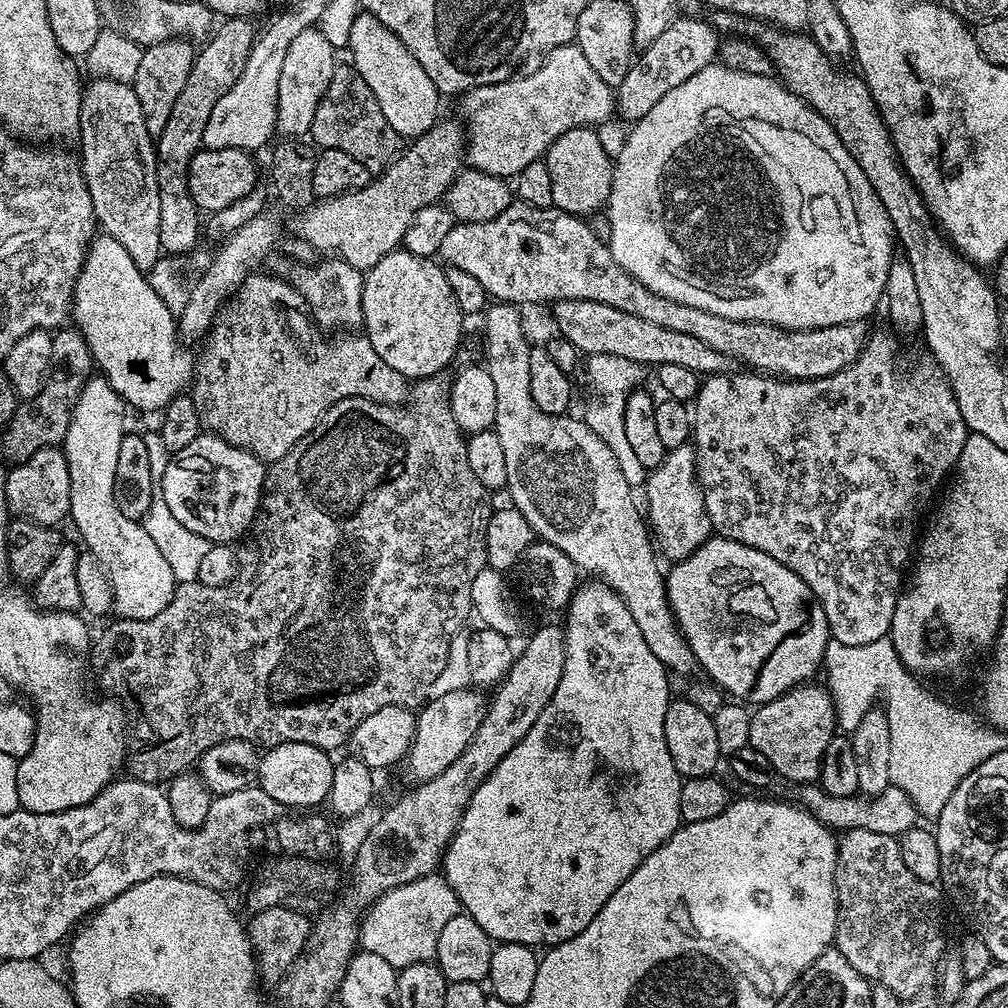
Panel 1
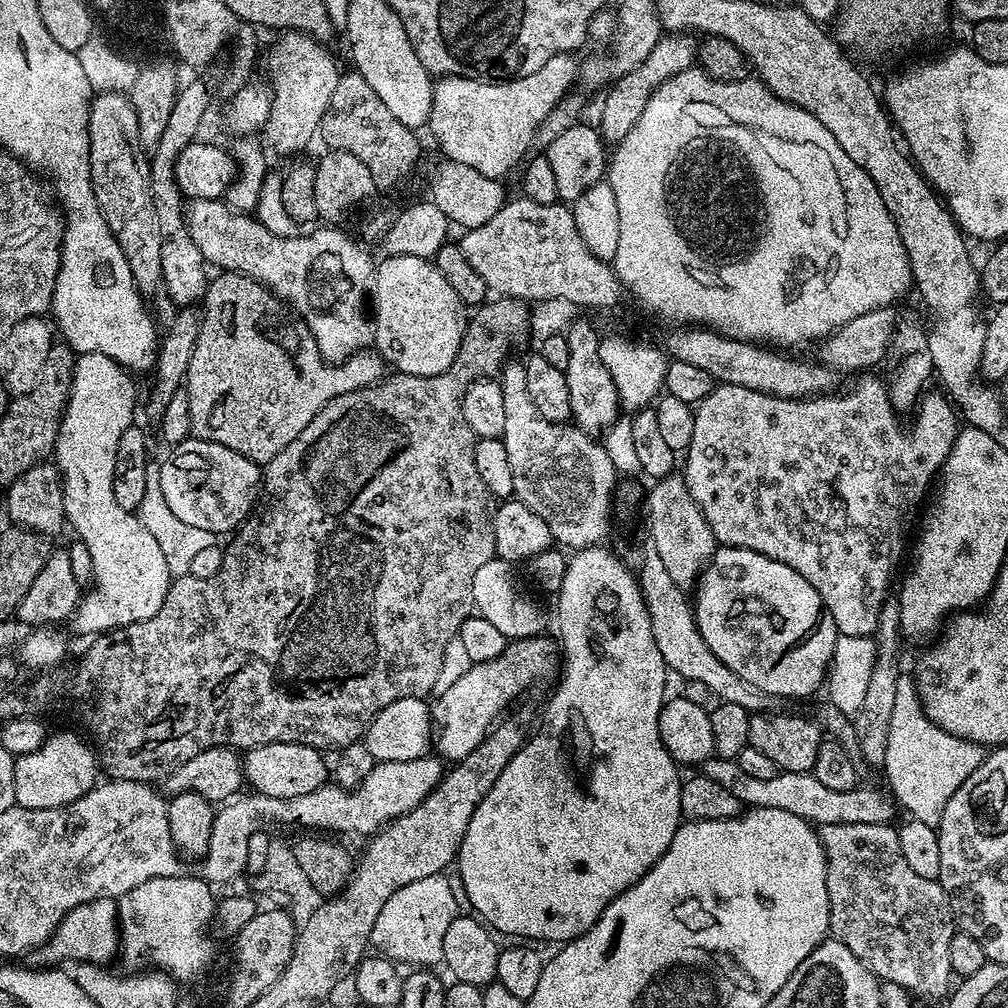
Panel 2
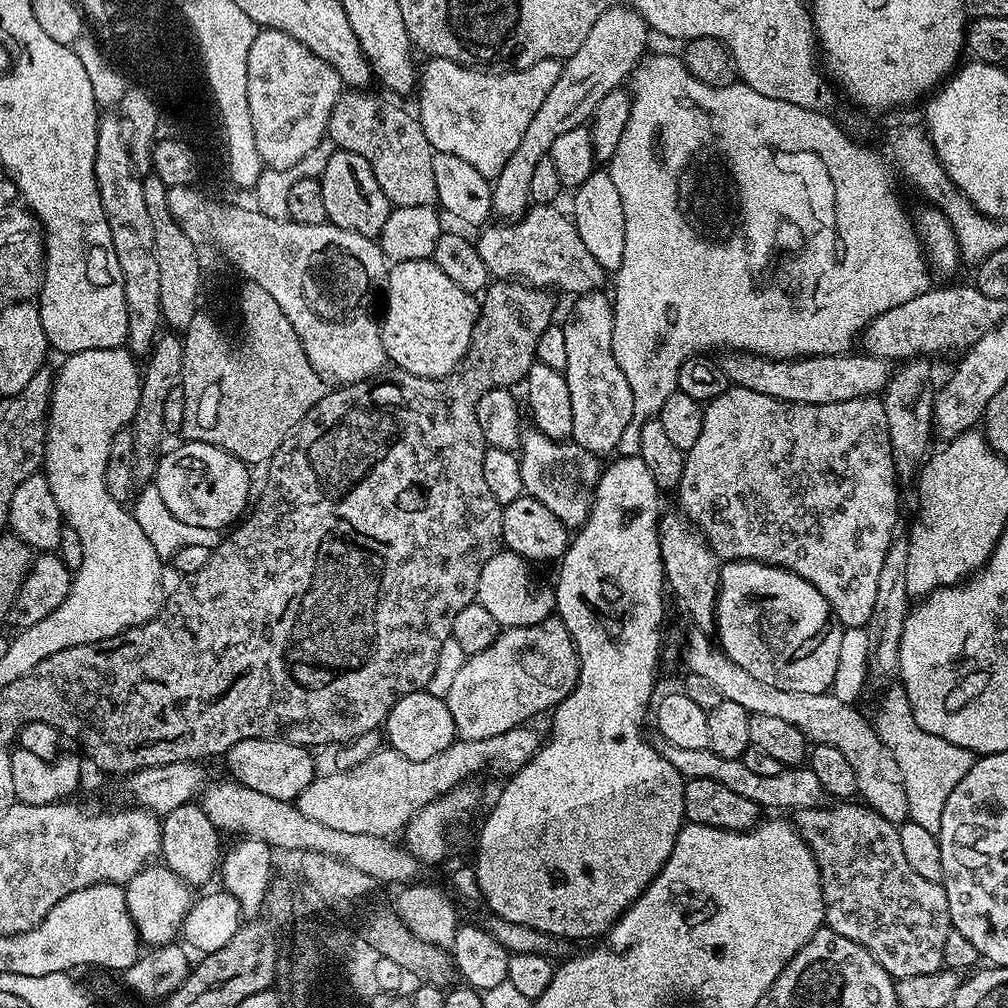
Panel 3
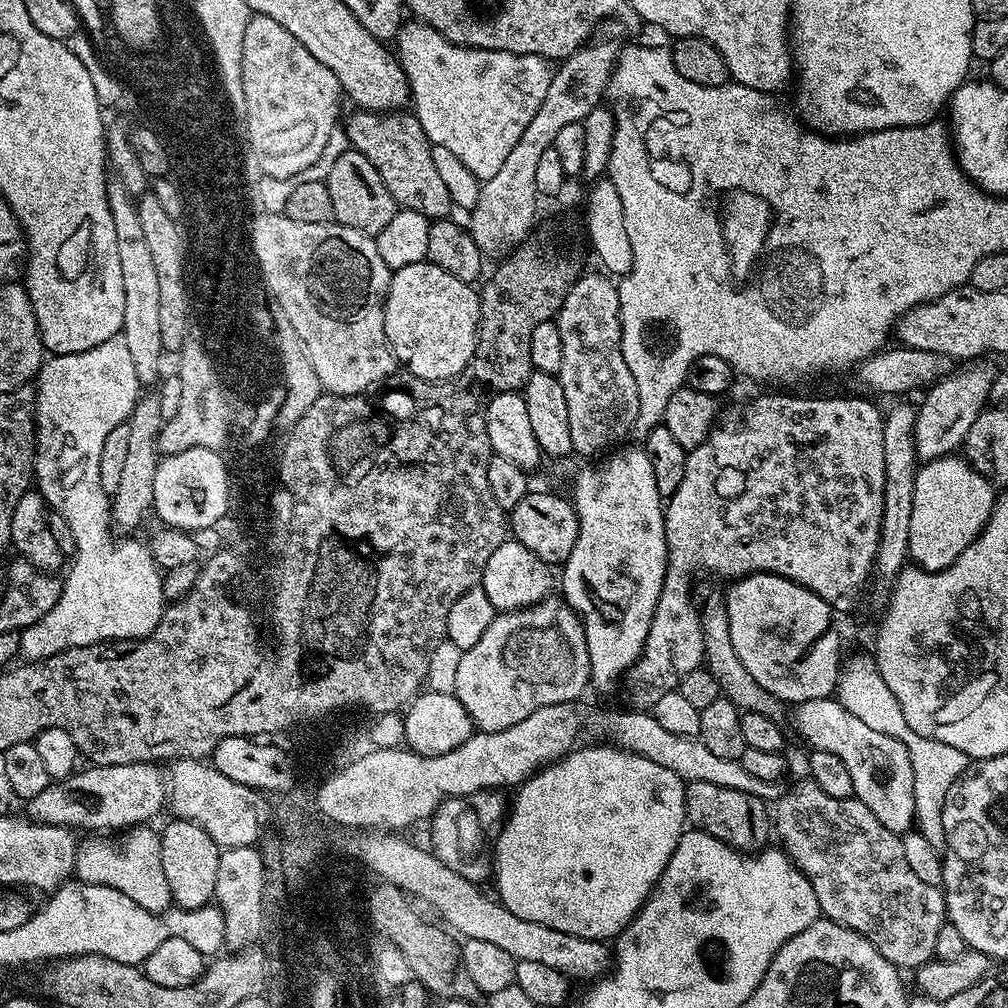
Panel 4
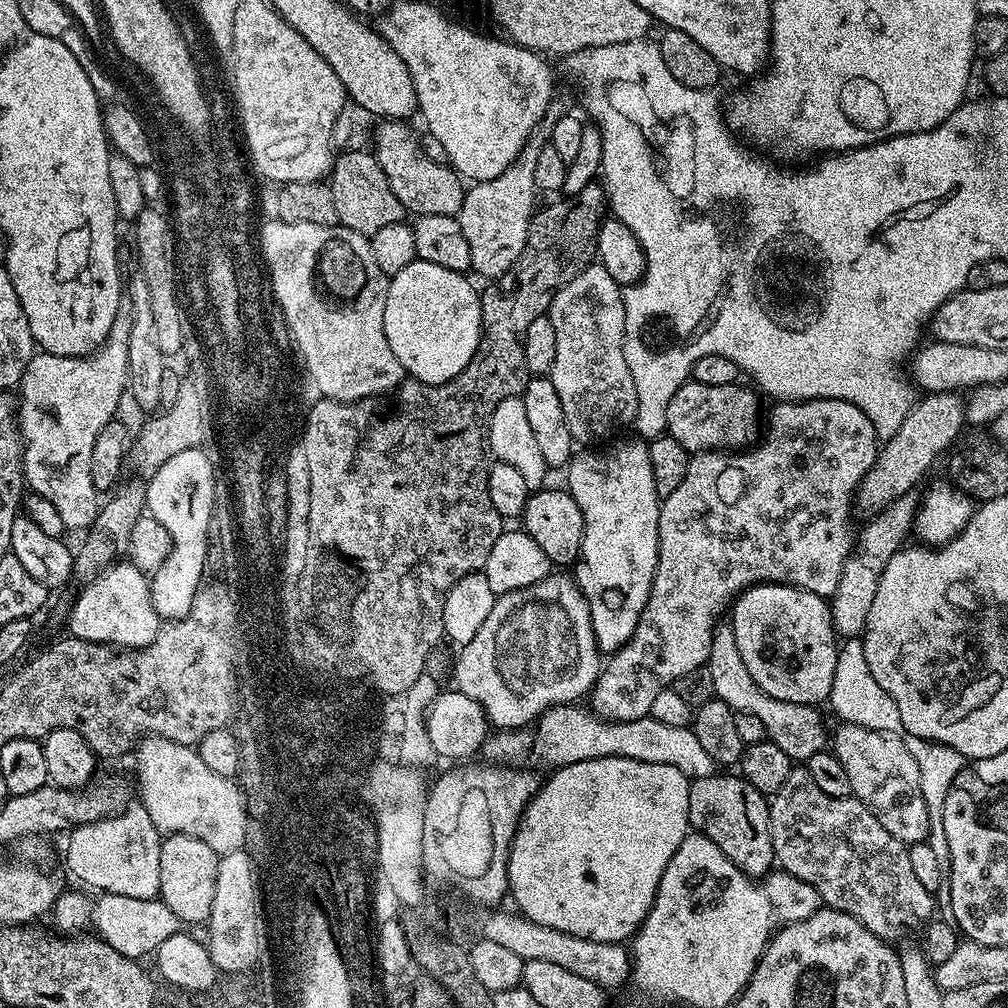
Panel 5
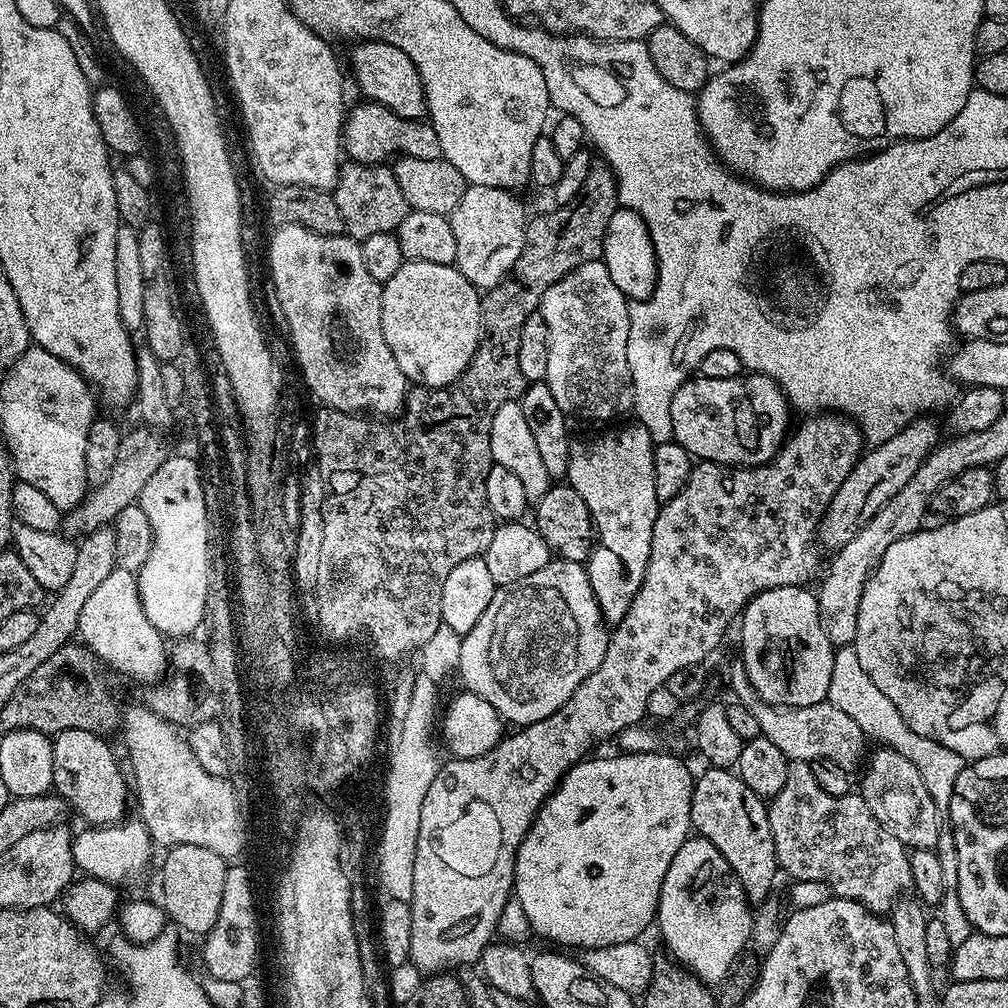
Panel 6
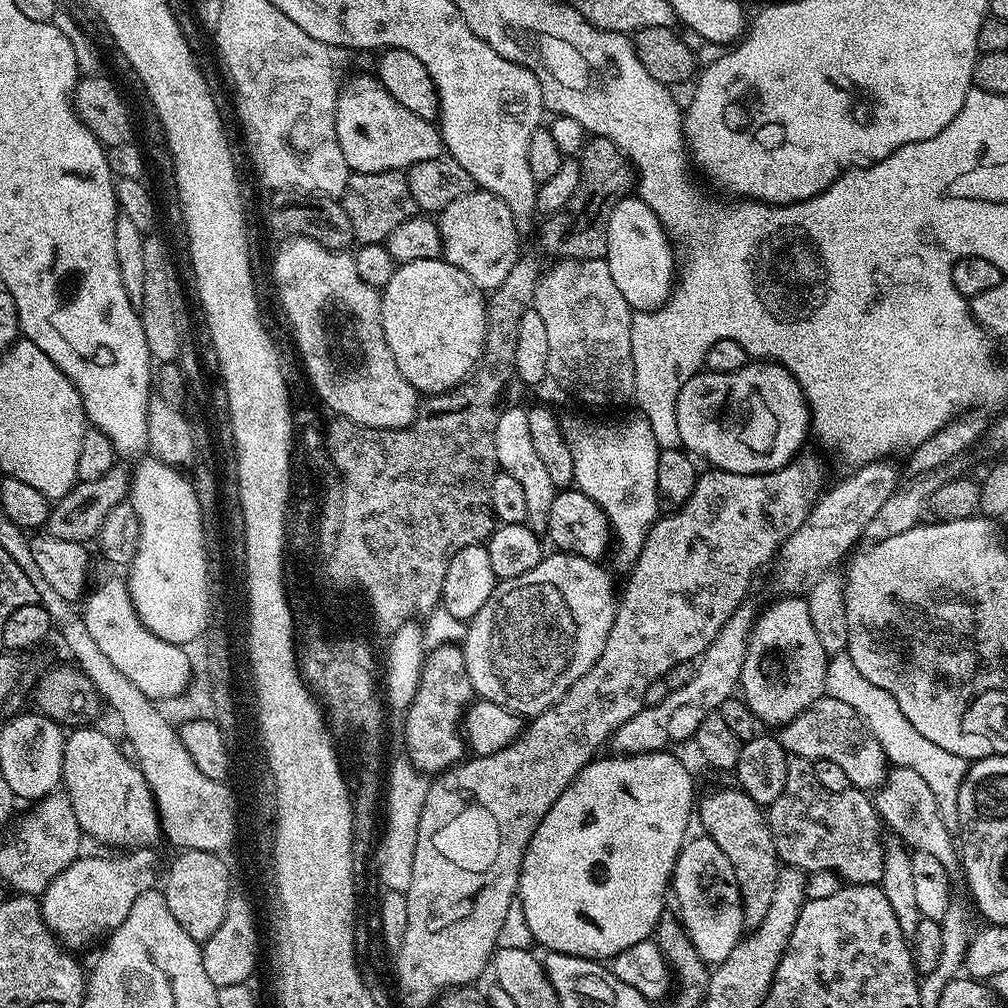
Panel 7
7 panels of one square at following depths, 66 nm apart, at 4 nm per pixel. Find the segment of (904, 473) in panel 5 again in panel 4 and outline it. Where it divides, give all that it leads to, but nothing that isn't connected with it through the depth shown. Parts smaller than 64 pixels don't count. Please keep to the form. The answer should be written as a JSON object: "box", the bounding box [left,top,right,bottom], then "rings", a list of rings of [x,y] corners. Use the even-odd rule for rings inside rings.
{"box":[913,361,996,462],"rings":[[[977,361],[965,365],[962,370],[959,369],[950,372],[943,380],[936,381],[923,393],[924,401],[918,404],[916,408],[916,421],[913,428],[913,446],[916,448],[916,459],[920,462],[936,460],[939,456],[953,455],[963,445],[966,434],[970,434],[970,426],[974,426],[974,418],[984,411],[989,403],[988,395],[990,386],[996,377],[995,367],[984,364],[985,361]]]}

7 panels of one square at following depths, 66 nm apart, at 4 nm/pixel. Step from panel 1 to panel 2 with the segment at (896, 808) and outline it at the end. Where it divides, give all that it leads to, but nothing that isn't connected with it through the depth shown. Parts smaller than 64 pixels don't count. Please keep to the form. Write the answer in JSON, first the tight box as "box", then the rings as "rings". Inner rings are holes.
{"box":[702,758,898,826],"rings":[[[713,758],[702,766],[702,775],[706,778],[714,778],[718,786],[722,786],[729,794],[734,794],[734,798],[740,800],[741,805],[748,808],[769,808],[770,810],[786,810],[790,814],[798,814],[798,818],[807,820],[813,826],[822,824],[845,824],[846,822],[870,822],[871,824],[892,824],[892,815],[898,812],[898,805],[887,791],[878,792],[874,788],[864,788],[858,786],[854,790],[830,790],[818,782],[818,778],[811,772],[782,772],[774,778],[754,778],[750,774],[742,771],[742,766],[738,766],[736,759],[721,760]]]}

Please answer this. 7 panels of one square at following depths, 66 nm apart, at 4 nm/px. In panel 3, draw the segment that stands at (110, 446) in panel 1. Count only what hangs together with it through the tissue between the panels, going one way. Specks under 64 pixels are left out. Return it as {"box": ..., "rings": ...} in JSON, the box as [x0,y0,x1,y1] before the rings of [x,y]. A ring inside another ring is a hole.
{"box":[11,346,162,662],"rings":[[[124,346],[84,348],[79,354],[65,355],[63,360],[64,365],[60,372],[58,368],[52,382],[44,442],[46,467],[42,474],[50,482],[50,490],[56,492],[54,502],[58,502],[63,511],[65,525],[78,530],[84,557],[82,566],[73,575],[72,592],[66,602],[42,618],[42,622],[21,628],[11,637],[18,648],[38,662],[50,658],[50,654],[58,654],[58,650],[105,640],[136,624],[145,624],[156,616],[162,603],[162,557],[154,550],[154,546],[150,546],[150,538],[142,534],[142,526],[138,526],[131,511],[110,498],[110,490],[106,490],[106,462],[110,458],[110,442],[114,442],[114,434],[129,427],[134,418],[140,397],[141,369],[136,369],[137,361]]]}

